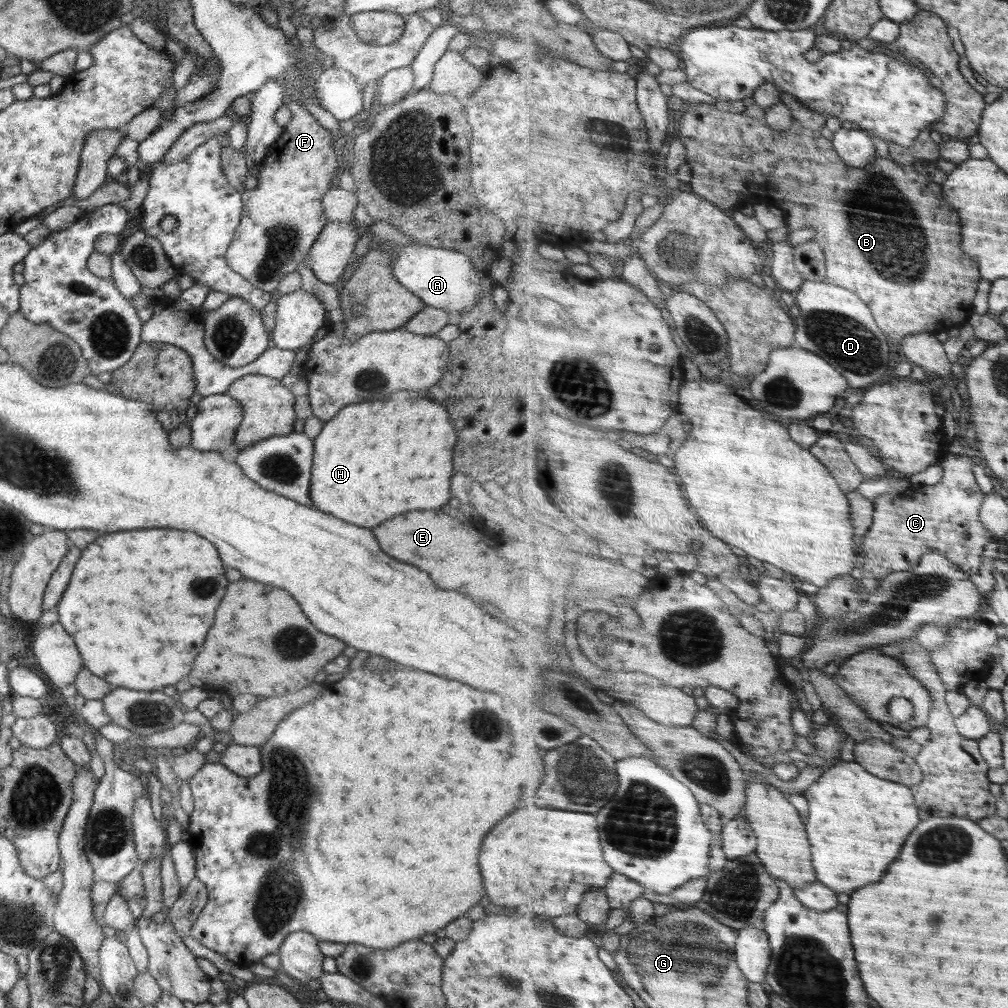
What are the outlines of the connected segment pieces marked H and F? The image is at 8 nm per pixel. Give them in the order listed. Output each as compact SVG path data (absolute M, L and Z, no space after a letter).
M399 390L388 400L360 402L344 406L313 440L310 500L314 508L344 522L373 529L380 522L408 510L436 510L453 498L450 490L456 429L447 409L429 400L427 392Z
M297 98L288 99L285 105L290 109L292 118L258 166L258 186L241 193L242 218L234 233L233 242L225 252L226 263L231 270L240 274L256 289L272 295L276 295L280 280L286 274L296 272L297 267L307 260L308 251L329 221L322 208L322 197L332 187L332 180L336 178L334 172L338 172L339 168L337 153L332 146L335 140L333 134L324 128Z

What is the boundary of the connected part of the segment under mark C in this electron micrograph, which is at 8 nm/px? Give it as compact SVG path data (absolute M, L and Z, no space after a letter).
M971 450L963 455L948 454L942 462L945 475L937 485L925 485L915 498L892 492L876 499L875 521L866 535L863 568L870 571L878 581L890 574L914 570L934 550L948 554L966 574L975 577L984 564L984 550L994 542L992 532L982 522L982 507L987 497L977 481L978 460Z

